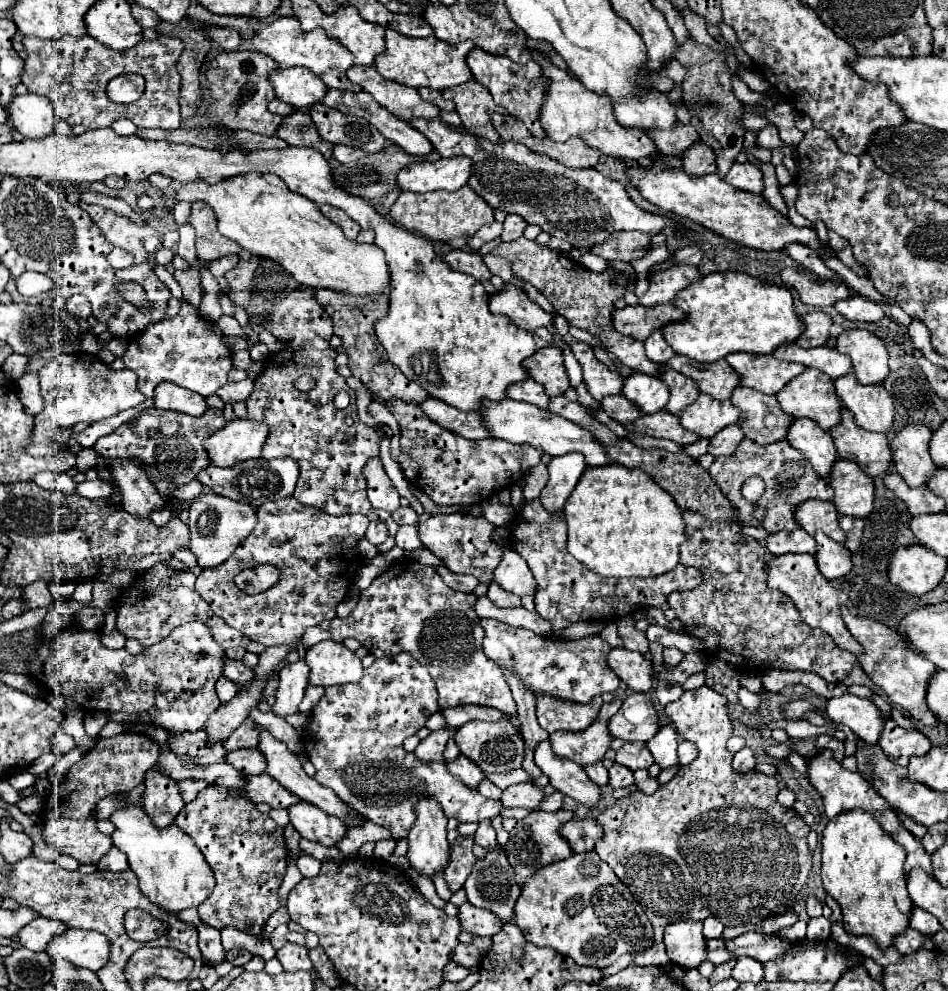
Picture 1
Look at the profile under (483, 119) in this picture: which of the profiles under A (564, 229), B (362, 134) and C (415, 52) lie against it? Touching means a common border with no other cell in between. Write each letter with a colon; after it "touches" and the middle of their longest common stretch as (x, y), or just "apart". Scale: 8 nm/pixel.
A: touches (480, 137)
B: apart
C: touches (456, 85)

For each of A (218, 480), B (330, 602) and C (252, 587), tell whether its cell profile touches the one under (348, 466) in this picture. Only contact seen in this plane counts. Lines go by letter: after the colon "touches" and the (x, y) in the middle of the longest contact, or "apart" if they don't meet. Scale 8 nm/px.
A: touches (290, 458)
B: touches (324, 509)
C: apart

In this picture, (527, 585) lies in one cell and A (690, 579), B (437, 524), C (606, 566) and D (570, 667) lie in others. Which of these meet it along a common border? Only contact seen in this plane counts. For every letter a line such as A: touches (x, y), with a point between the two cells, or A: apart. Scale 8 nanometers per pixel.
A: touches (528, 566)
B: touches (497, 564)
C: apart
D: apart

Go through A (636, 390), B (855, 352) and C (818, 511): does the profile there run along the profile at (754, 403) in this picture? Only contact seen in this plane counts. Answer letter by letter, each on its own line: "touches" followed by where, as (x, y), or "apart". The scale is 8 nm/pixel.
A: apart
B: apart
C: apart

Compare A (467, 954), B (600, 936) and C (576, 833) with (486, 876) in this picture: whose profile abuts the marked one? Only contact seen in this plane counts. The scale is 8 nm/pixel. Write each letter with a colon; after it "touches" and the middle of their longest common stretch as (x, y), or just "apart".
A: apart
B: touches (516, 901)
C: apart

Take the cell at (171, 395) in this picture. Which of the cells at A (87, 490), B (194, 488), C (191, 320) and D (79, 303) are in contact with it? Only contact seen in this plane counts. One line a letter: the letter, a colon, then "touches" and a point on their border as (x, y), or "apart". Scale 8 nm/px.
A: apart
B: apart
C: touches (177, 385)
D: apart

